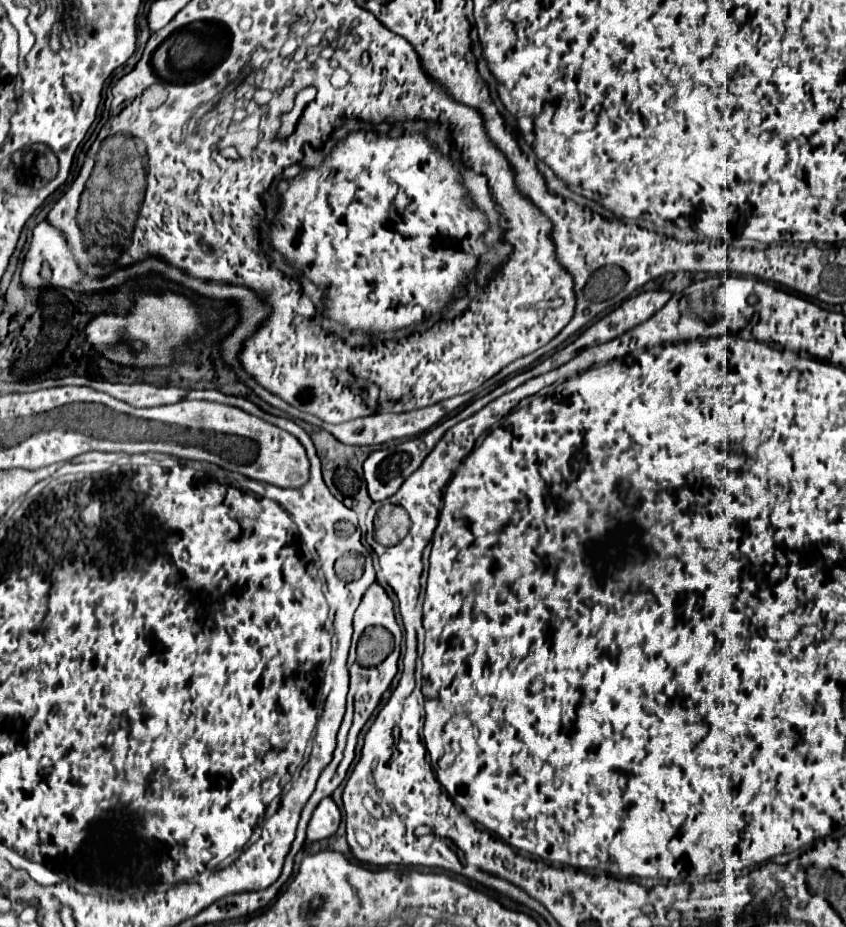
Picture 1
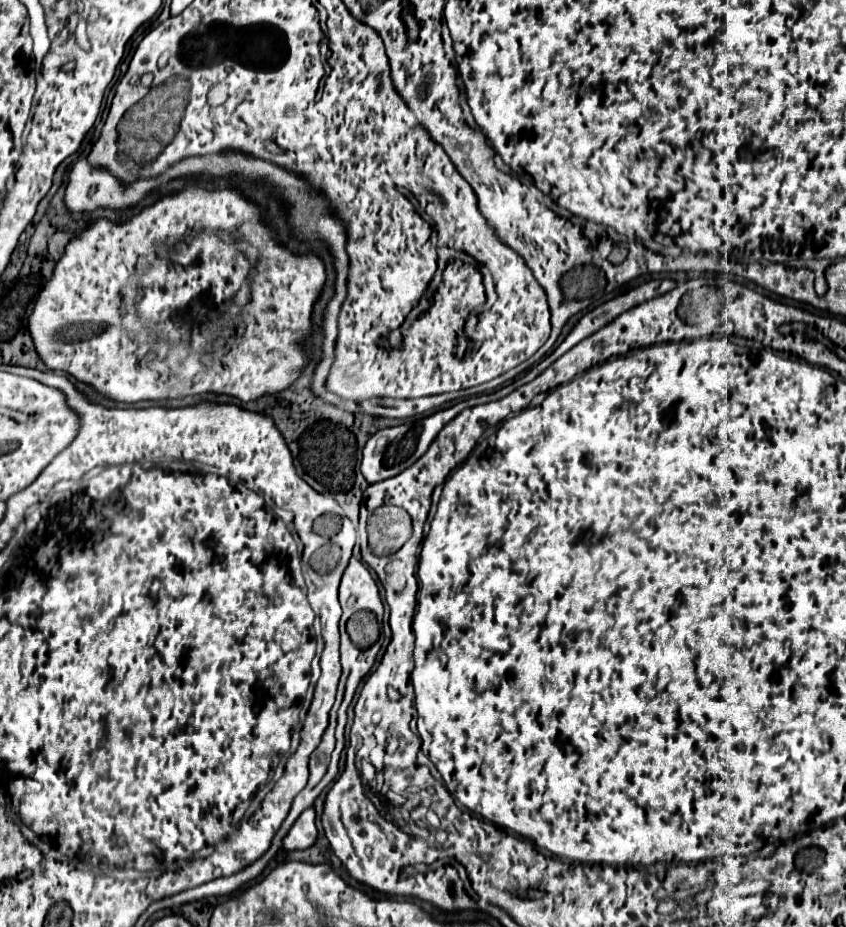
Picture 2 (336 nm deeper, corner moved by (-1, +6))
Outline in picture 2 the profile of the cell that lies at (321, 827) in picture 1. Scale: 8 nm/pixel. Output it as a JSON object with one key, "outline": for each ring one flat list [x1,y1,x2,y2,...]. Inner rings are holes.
{"outline":[[309,807,301,813,301,817,291,827,289,835,283,839,283,849,307,849,317,839,317,827,315,827,315,809]]}

